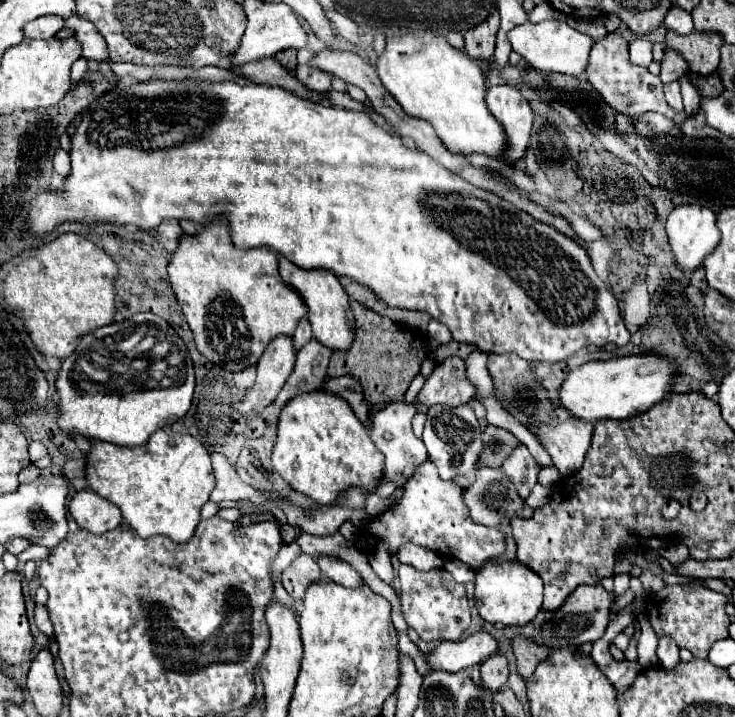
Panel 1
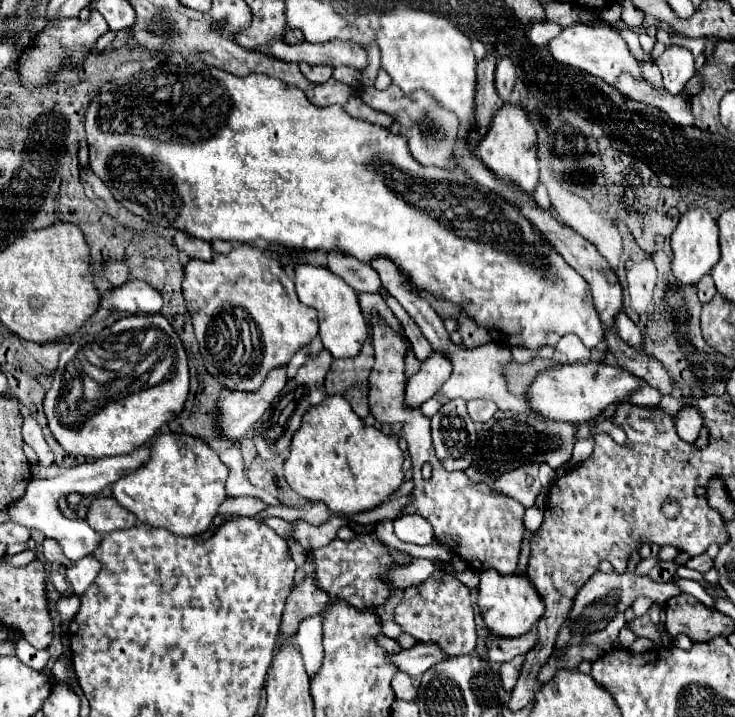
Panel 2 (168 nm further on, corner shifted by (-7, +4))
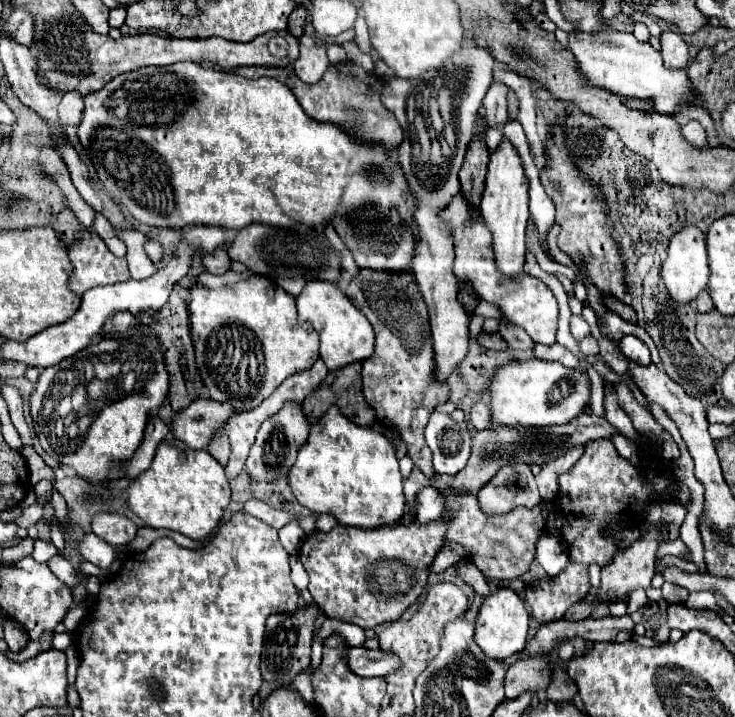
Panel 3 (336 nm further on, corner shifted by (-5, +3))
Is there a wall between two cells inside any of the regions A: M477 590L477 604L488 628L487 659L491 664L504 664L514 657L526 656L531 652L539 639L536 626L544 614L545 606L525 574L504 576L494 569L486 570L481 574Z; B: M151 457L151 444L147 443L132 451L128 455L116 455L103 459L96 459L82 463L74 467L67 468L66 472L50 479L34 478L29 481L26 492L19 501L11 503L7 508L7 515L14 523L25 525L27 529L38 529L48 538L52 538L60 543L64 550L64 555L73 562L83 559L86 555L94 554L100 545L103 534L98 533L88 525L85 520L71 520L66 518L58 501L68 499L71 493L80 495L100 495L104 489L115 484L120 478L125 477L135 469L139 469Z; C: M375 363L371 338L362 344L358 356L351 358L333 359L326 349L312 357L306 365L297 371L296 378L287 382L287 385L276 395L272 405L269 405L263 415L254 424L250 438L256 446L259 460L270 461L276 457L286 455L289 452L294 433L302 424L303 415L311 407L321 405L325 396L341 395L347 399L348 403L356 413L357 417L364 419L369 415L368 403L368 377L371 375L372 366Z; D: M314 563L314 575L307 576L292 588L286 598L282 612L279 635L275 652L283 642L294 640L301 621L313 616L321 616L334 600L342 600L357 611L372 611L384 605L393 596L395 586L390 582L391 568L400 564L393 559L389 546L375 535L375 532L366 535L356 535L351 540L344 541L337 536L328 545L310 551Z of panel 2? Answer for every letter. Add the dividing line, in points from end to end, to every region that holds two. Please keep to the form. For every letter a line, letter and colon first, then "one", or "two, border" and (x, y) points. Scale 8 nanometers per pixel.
A: two, border (535, 627), (532, 627), (524, 634), (514, 637), (488, 636)
B: one
C: two, border (333, 359), (324, 375), (323, 389), (325, 395)
D: two, border (313, 577), (315, 584), (326, 593), (331, 601)

